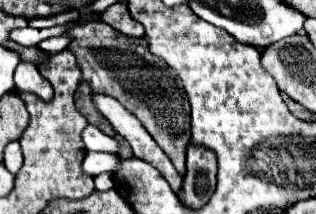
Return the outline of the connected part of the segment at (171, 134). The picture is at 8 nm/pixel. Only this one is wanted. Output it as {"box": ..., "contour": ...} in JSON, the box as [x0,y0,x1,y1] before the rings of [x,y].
{"box":[67,22,191,174],"contour":[[[105,22],[77,24],[67,34],[73,36],[73,42],[79,44],[79,48],[69,48],[75,52],[77,62],[81,64],[83,80],[91,84],[93,92],[109,94],[129,112],[133,112],[145,130],[153,136],[153,140],[165,150],[177,172],[185,174],[185,150],[191,136],[191,118],[189,100],[175,70],[149,52],[145,38],[125,36]]]}

